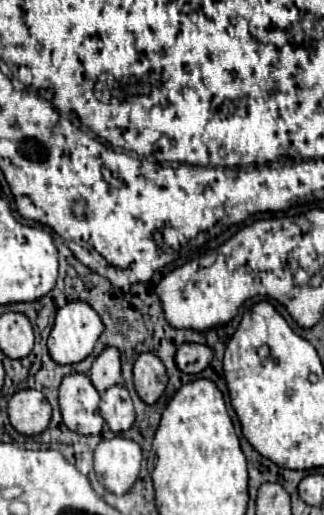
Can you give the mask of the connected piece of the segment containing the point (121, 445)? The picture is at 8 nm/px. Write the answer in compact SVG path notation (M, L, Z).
M116 435L94 449L94 471L98 481L114 495L124 495L138 479L142 449L136 441Z

